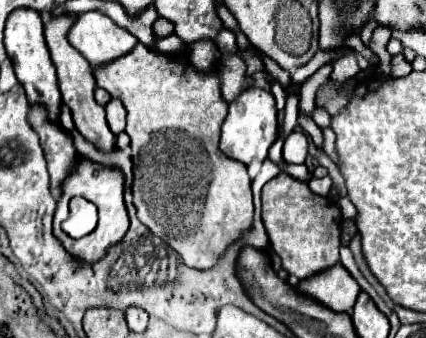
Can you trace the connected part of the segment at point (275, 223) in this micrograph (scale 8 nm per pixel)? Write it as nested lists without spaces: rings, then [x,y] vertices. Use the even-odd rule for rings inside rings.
[[[284,172],[262,188],[262,222],[266,226],[270,246],[280,256],[282,268],[290,276],[302,280],[338,262],[340,220],[340,208],[330,198],[314,194],[306,182],[298,182]]]

